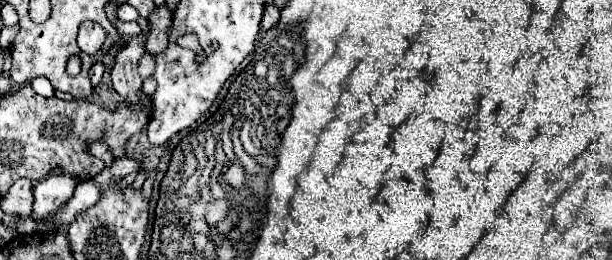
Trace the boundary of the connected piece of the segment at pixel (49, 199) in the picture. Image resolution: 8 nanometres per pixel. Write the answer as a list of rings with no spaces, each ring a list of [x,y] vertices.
[[[53,174],[43,178],[35,188],[33,188],[33,210],[29,218],[33,220],[43,220],[53,216],[61,204],[65,204],[77,186],[77,180],[67,174]]]

